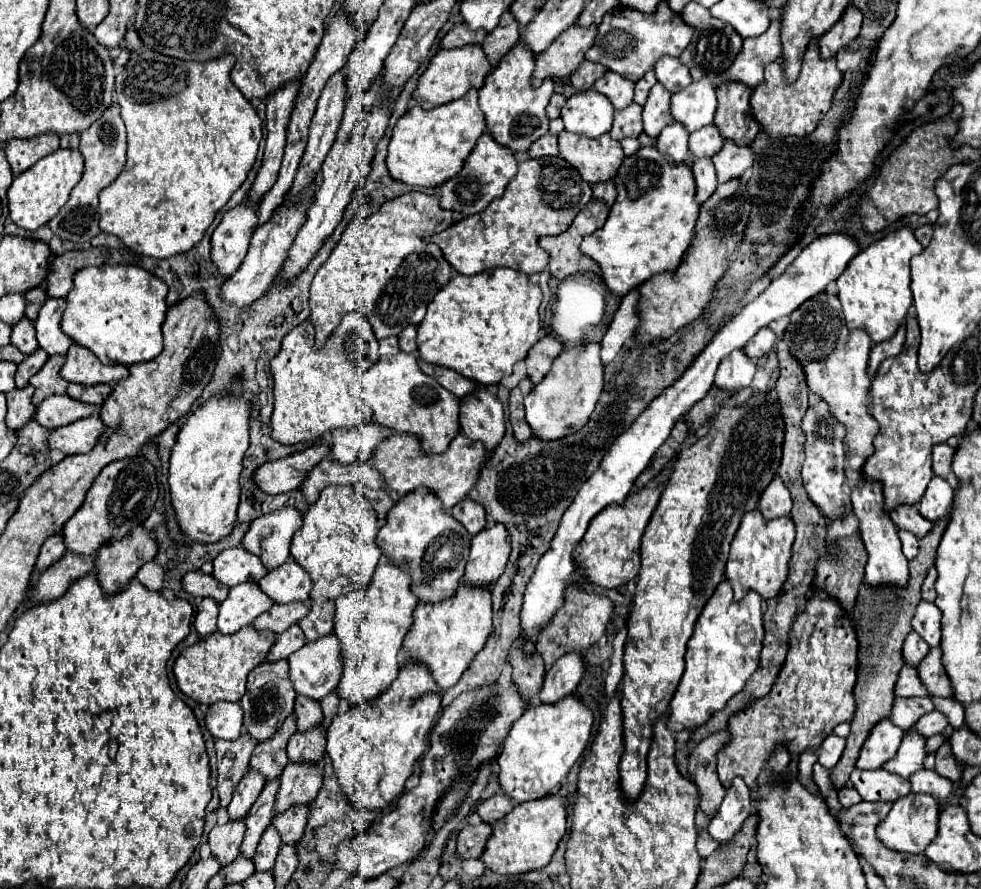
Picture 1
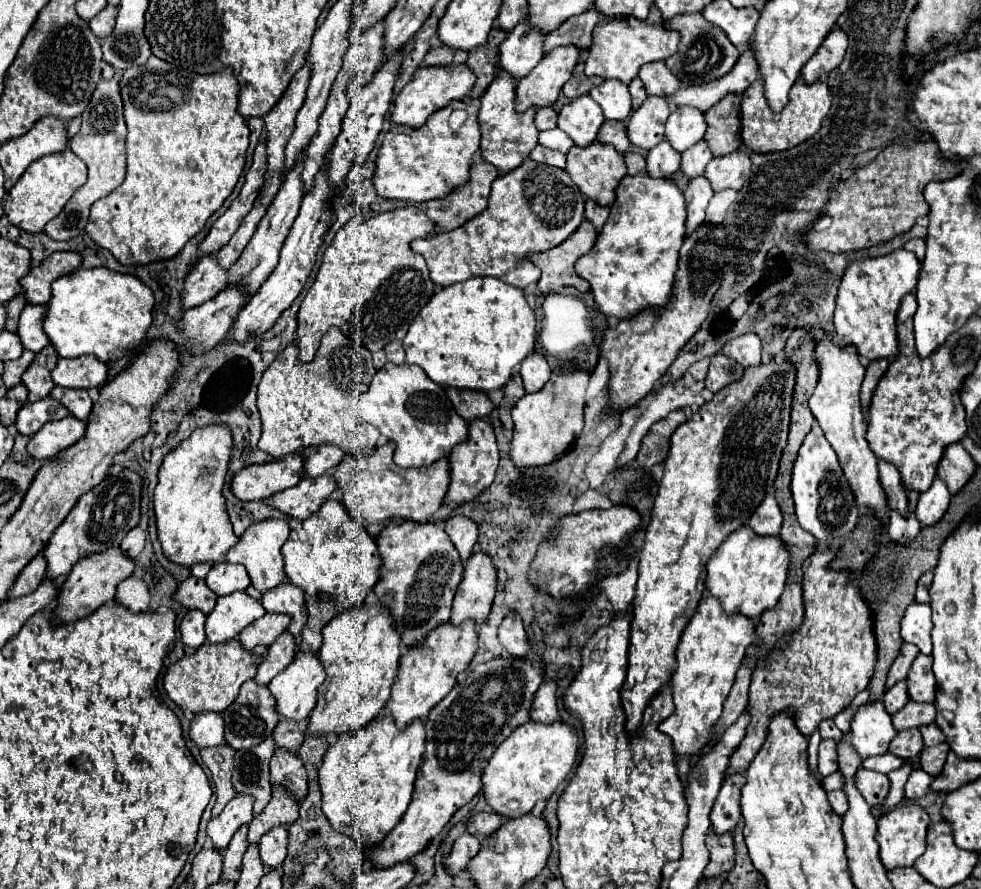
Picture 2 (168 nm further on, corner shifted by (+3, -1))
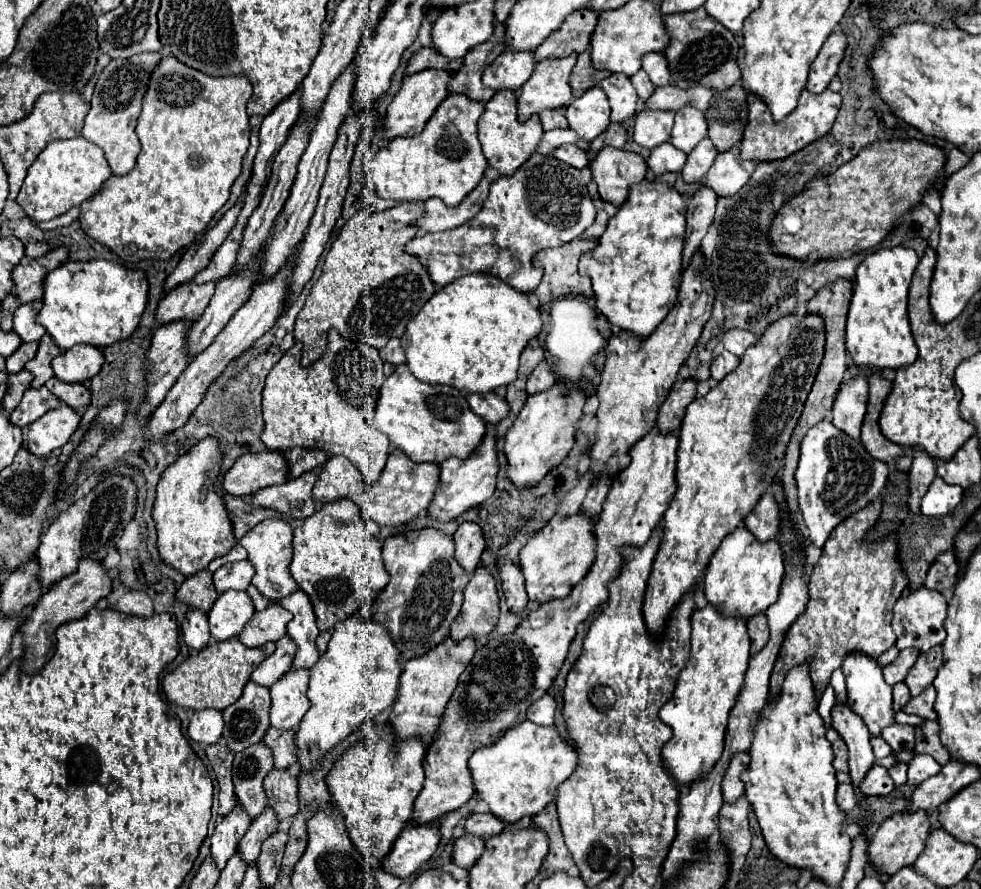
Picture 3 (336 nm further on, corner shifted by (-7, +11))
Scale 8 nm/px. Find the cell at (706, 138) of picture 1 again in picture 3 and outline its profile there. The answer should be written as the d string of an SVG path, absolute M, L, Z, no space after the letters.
M704 138L704 140L688 154L686 166L682 168L682 178L684 178L684 182L688 182L688 184L690 184L690 182L700 182L700 180L706 176L708 168L712 166L716 154L718 154L718 152L716 152L712 140L710 140L710 138Z

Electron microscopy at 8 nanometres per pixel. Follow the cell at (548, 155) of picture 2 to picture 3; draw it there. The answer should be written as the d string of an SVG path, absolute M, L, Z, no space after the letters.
M576 144L560 146L560 148L554 150L552 156L558 158L558 160L562 160L562 162L566 162L566 164L572 166L572 168L578 168L578 170L582 170L582 168L588 166L588 156L586 156L586 152L584 152L582 148L578 148Z

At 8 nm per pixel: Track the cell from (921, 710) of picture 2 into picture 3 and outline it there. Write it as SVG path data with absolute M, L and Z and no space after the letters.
M928 686L920 696L914 696L902 710L906 714L916 714L926 720L936 720L934 700L936 700L936 690L934 690L934 686Z

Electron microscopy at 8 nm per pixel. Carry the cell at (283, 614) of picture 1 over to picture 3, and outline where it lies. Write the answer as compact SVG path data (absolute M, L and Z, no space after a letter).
M270 604L262 612L256 612L254 618L250 618L238 640L248 648L258 648L264 642L276 642L286 636L286 622L290 618L292 614L280 604Z

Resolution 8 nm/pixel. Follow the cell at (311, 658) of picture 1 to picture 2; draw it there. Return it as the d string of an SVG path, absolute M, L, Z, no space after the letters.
M298 652L290 666L282 670L270 684L270 692L278 700L278 712L292 720L306 720L314 702L318 702L318 686L324 682L326 672L316 654Z

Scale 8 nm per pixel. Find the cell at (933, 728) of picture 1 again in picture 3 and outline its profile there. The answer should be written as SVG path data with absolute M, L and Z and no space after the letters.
M892 724L886 726L880 732L880 738L884 738L888 742L888 746L892 746L894 752L912 752L914 750L914 728L906 726L906 724Z

